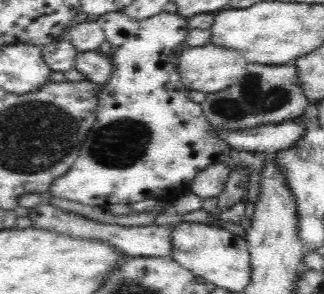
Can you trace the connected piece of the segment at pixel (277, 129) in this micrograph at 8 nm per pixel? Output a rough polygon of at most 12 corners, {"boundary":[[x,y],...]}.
{"boundary":[[302,120],[242,131],[220,131],[232,149],[268,155],[292,147]]}

